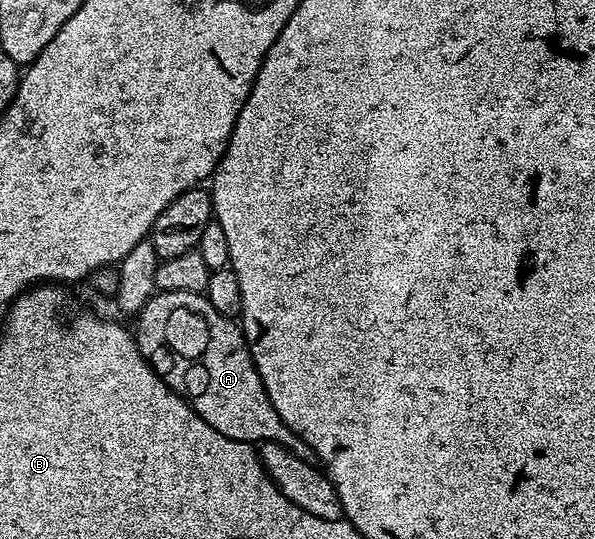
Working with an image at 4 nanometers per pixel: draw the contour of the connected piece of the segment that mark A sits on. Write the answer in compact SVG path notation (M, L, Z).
M155 291L149 302L136 313L138 332L136 339L140 354L152 366L157 376L182 397L192 411L212 430L220 430L224 438L243 440L249 444L263 441L286 442L292 433L285 422L276 414L268 394L264 390L264 382L252 362L252 354L246 345L246 335L233 319L218 313L210 305L205 295L196 292L164 292Z

